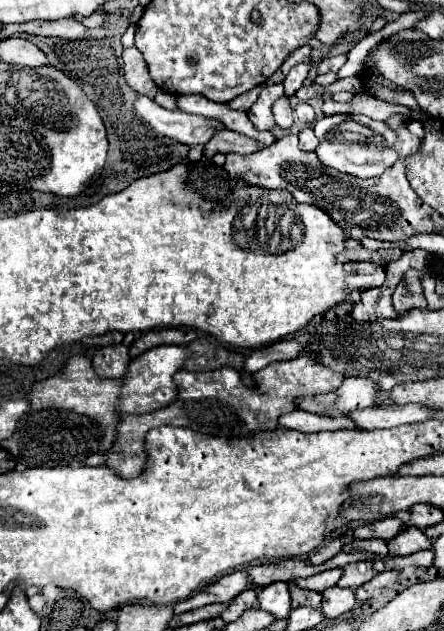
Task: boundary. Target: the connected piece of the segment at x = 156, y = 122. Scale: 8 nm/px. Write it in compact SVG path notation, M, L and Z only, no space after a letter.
M137 96L135 110L145 118L147 124L153 126L157 134L187 146L203 146L213 138L213 134L225 128L217 118L185 114L181 110L165 110L147 96Z

